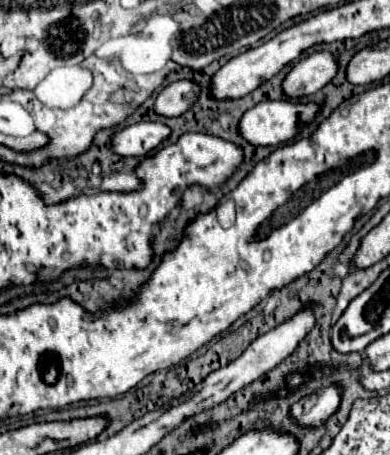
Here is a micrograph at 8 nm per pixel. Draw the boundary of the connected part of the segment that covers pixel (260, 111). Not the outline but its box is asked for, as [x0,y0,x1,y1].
[237,101,321,145]

